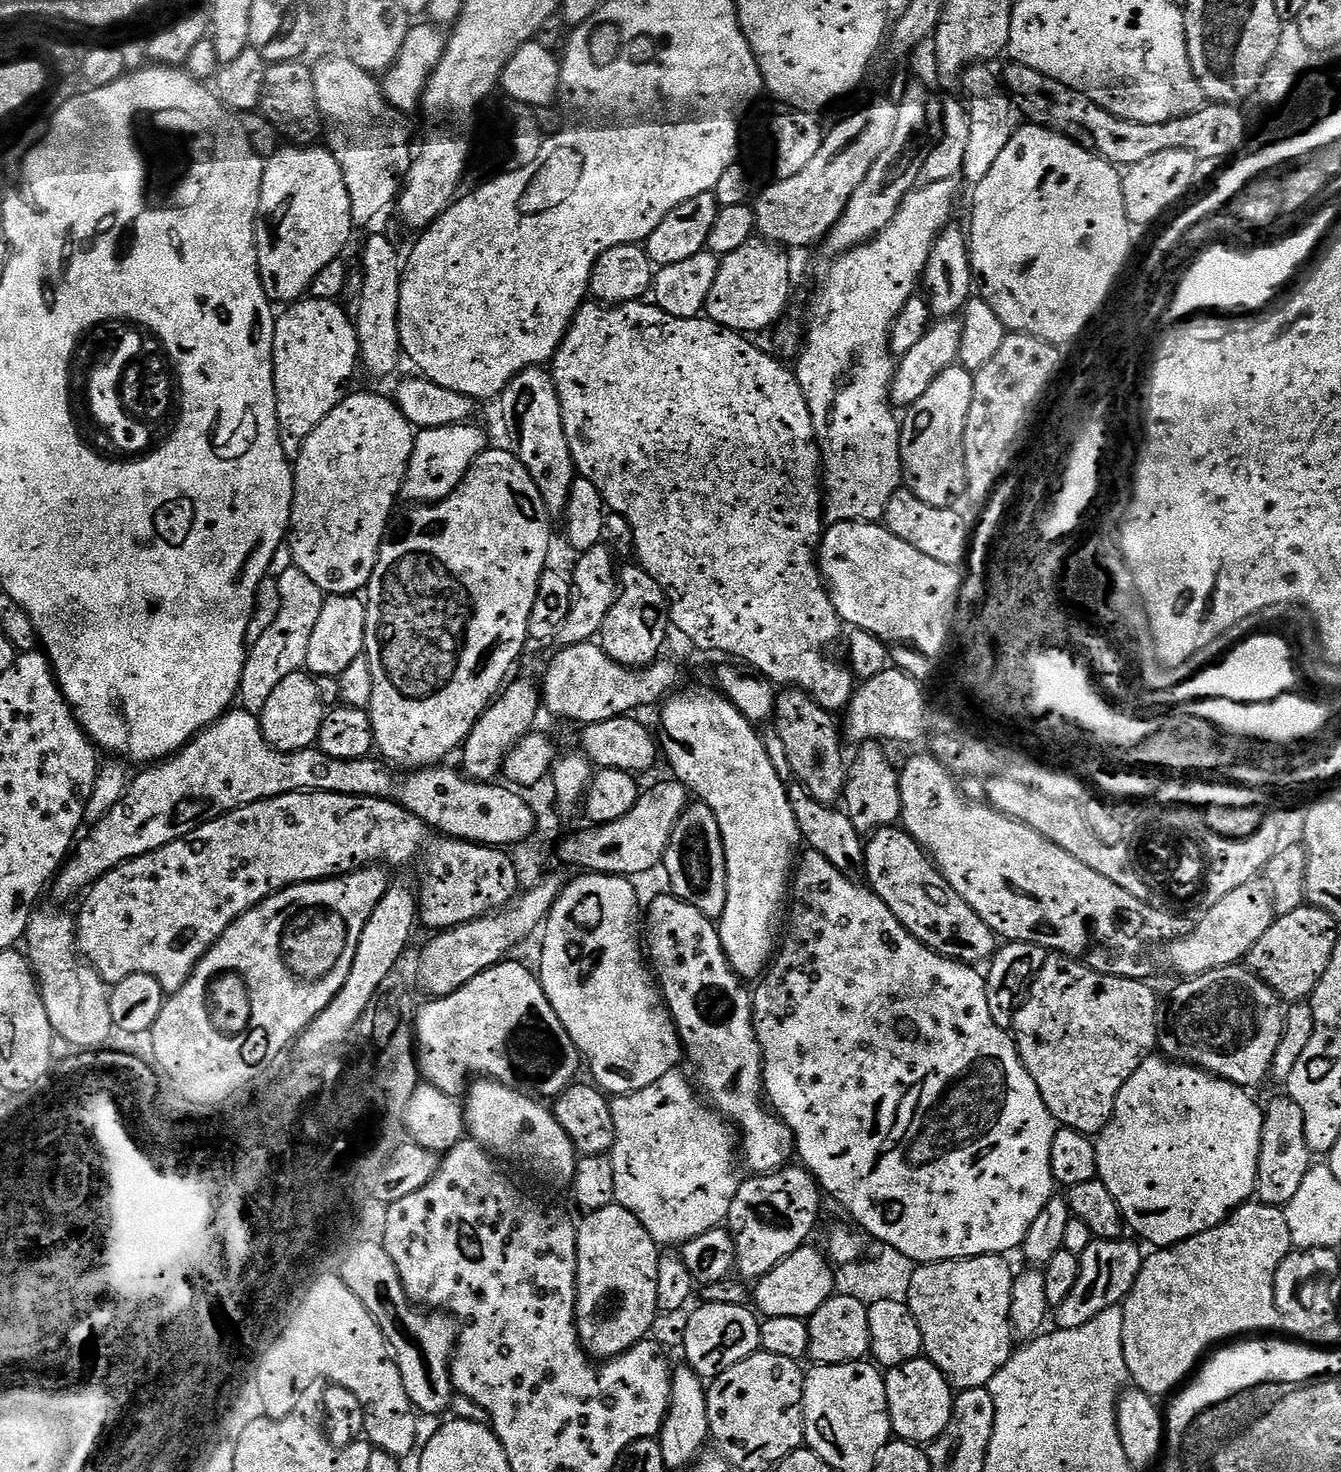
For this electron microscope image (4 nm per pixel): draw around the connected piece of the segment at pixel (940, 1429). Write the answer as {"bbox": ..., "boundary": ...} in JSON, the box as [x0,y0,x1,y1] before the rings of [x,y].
{"bbox":[884,1358,954,1446],"boundary":[[[917,1358],[897,1368],[887,1369],[884,1385],[892,1430],[899,1439],[928,1446],[944,1433],[952,1417],[954,1389],[944,1371],[932,1360]]]}

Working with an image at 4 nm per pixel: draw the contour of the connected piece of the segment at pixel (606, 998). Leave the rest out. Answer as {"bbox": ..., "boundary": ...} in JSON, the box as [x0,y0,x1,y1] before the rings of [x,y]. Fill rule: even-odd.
{"bbox":[538,872,682,1096],"boundary":[[[592,872],[591,874],[582,874],[577,880],[570,880],[560,893],[559,899],[552,907],[552,913],[548,915],[546,921],[546,931],[544,936],[544,957],[540,960],[540,968],[538,967],[538,975],[540,981],[544,984],[546,994],[550,998],[550,1002],[554,1006],[554,1010],[558,1010],[558,1018],[562,1018],[562,1022],[566,1026],[566,1030],[570,1034],[570,1038],[574,1038],[574,1042],[580,1047],[583,1059],[585,1061],[592,1060],[592,1072],[595,1083],[599,1085],[605,1093],[615,1094],[616,1096],[624,1096],[627,1092],[637,1092],[643,1088],[654,1086],[654,1082],[658,1082],[658,1078],[662,1078],[667,1072],[673,1071],[677,1067],[676,1064],[682,1060],[682,1045],[680,1042],[680,1031],[676,1029],[676,1023],[672,1021],[672,1012],[668,1009],[668,1003],[664,1000],[664,994],[660,990],[657,977],[654,975],[653,969],[650,967],[649,961],[646,959],[645,949],[642,946],[642,928],[636,923],[642,920],[642,904],[640,908],[640,900],[636,897],[636,888],[631,879],[626,876],[605,876],[603,872]]]}

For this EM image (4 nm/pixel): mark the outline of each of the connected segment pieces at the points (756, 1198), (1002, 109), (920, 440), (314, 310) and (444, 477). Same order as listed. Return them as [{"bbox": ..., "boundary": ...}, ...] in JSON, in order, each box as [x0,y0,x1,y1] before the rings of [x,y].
[{"bbox":[726,1166,822,1282],"boundary":[[[785,1166],[776,1172],[752,1174],[741,1179],[740,1189],[730,1206],[726,1224],[736,1238],[736,1267],[745,1281],[759,1282],[794,1250],[809,1243],[808,1235],[820,1216],[822,1189],[815,1176],[803,1166]]]},{"bbox":[959,64,1022,186],"boundary":[[[984,64],[972,65],[961,73],[959,82],[964,92],[967,115],[970,121],[970,143],[963,162],[962,176],[972,186],[980,184],[993,169],[994,163],[1020,127],[1022,120],[1011,98],[1002,87],[999,77]]]},{"bbox":[900,366,974,508],"boundary":[[[953,366],[942,370],[930,390],[907,409],[900,426],[900,461],[904,463],[910,491],[930,506],[951,508],[959,496],[968,490],[963,434],[966,432],[967,415],[974,397],[974,376],[965,368]]]},{"bbox":[272,298,361,442],"boundary":[[[301,298],[276,317],[272,355],[276,367],[276,405],[281,433],[289,441],[302,442],[314,434],[318,422],[344,400],[356,364],[358,368],[361,363],[356,326],[342,305],[334,300]]]},{"bbox":[403,422,489,506],"boundary":[[[457,422],[437,428],[419,429],[414,442],[414,454],[410,458],[404,479],[403,499],[413,500],[413,505],[416,506],[427,506],[435,504],[437,500],[444,500],[459,488],[473,462],[488,451],[489,447],[487,434],[476,422]]]}]

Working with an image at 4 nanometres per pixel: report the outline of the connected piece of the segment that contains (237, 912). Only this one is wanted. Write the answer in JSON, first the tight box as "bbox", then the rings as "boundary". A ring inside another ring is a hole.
{"bbox":[76,792,430,994],"boundary":[[[291,792],[275,796],[269,800],[259,800],[253,804],[247,804],[241,808],[220,816],[217,820],[206,822],[198,830],[186,834],[186,838],[178,838],[162,850],[154,850],[150,854],[142,854],[138,858],[128,860],[125,864],[119,864],[114,870],[93,884],[83,897],[84,905],[80,908],[80,916],[76,920],[76,939],[80,945],[82,954],[93,967],[98,969],[100,976],[109,986],[122,982],[122,978],[130,978],[130,974],[150,974],[158,978],[165,993],[171,994],[182,990],[190,978],[192,971],[196,969],[200,961],[216,943],[218,938],[229,926],[242,914],[246,914],[254,906],[258,906],[266,898],[274,893],[289,888],[292,884],[310,884],[314,880],[331,880],[333,876],[344,876],[347,872],[356,872],[360,868],[376,866],[383,862],[385,865],[408,864],[424,848],[428,840],[430,829],[420,817],[413,812],[408,812],[397,804],[395,800],[383,800],[382,798],[370,798],[369,796],[351,796],[350,794],[330,794],[329,792]]]}

